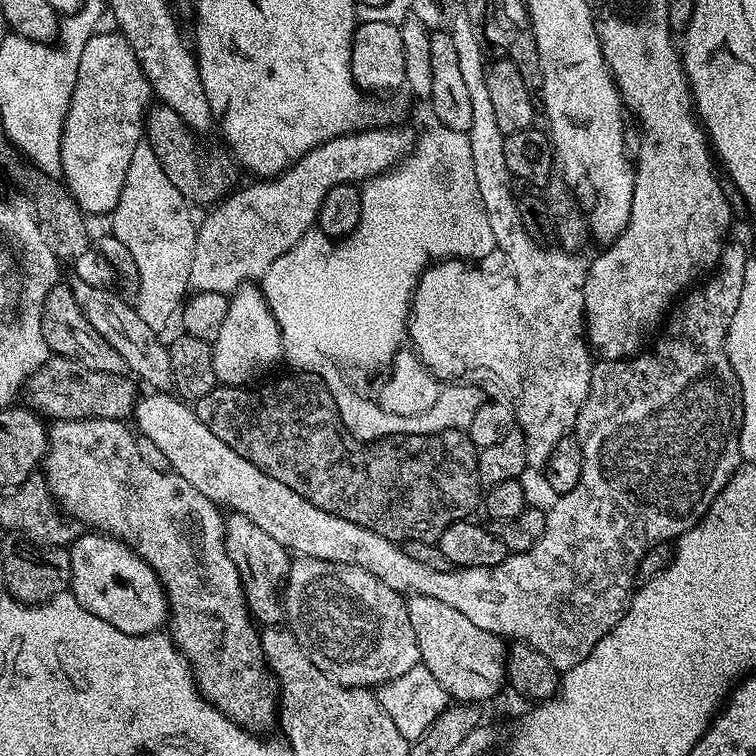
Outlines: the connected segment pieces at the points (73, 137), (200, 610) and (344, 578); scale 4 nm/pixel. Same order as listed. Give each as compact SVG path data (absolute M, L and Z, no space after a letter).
M97 31L82 50L82 58L76 71L74 94L70 98L60 139L59 175L76 205L89 217L107 217L118 206L122 186L126 182L126 170L130 170L130 158L134 158L134 146L142 143L144 118L154 100L150 82L141 70L140 63L136 61L130 42L119 31L111 31Z
M58 420L48 428L48 450L44 453L42 461L42 475L48 483L48 489L52 491L52 499L60 505L61 509L71 519L80 521L81 525L95 530L101 534L113 536L122 541L128 548L132 548L149 564L154 574L160 579L164 593L168 596L168 618L166 621L167 635L171 636L173 644L180 649L180 653L188 660L192 668L192 677L196 679L196 688L215 706L219 712L226 714L236 724L251 730L253 733L263 733L263 728L275 725L278 720L278 689L276 681L264 659L264 651L260 645L260 632L254 623L252 613L248 610L248 604L244 601L244 587L240 581L238 570L234 562L230 562L228 552L224 549L224 516L221 509L213 500L206 498L206 494L198 494L186 478L182 478L177 472L154 470L154 466L146 466L142 462L142 454L138 454L136 440L131 427L127 428L124 420Z
M309 556L293 559L288 582L284 585L284 610L287 627L308 652L308 657L316 663L318 670L344 688L372 690L375 684L384 686L393 680L407 677L407 672L421 663L405 597L390 590L386 582L374 578L358 566L326 562Z

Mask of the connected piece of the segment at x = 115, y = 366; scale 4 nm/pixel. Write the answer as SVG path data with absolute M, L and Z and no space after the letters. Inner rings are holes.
M57 283L46 295L42 306L42 334L46 338L49 353L65 356L102 374L123 376L128 372L128 363L122 358L122 354L118 354L118 350L114 350L114 346L110 346L110 342L106 342L106 338L102 338L102 334L98 334L98 330L94 330L90 322L86 322L67 283Z

